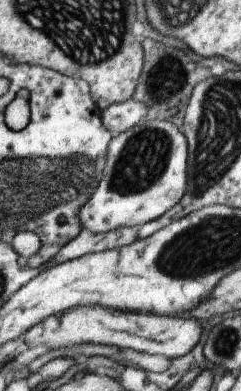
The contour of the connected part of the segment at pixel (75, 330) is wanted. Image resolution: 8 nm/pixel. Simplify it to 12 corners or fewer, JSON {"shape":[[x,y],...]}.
{"shape":[[62,310],[33,325],[27,348],[105,343],[153,355],[191,351],[205,321]]}

